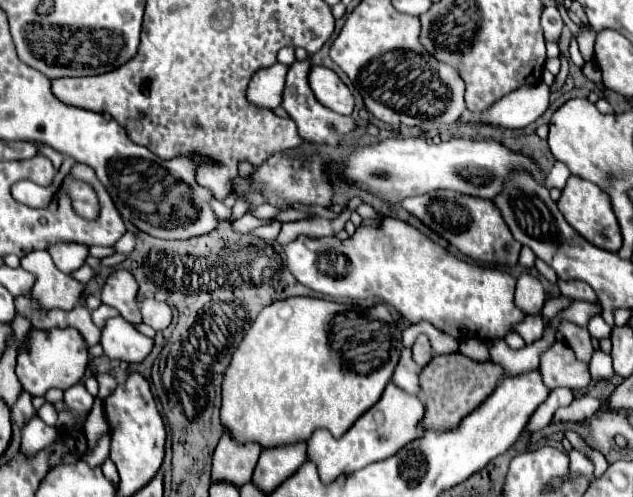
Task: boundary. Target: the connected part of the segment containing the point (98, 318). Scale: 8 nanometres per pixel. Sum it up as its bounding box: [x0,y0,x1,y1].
[92,305,120,327]

